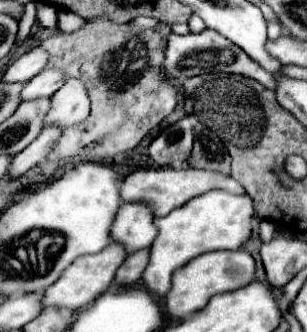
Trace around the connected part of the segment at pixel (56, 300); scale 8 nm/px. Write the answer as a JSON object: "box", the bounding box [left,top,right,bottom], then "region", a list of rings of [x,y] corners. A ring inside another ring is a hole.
{"box":[43,242,127,310],"region":[[[111,242],[103,252],[99,254],[89,254],[89,256],[79,256],[63,274],[61,278],[51,284],[45,290],[45,298],[43,298],[43,306],[59,306],[59,308],[67,308],[67,310],[81,310],[83,306],[89,306],[99,294],[103,294],[113,278],[115,278],[115,270],[123,264],[123,258],[127,258],[127,250],[121,242]]]}

